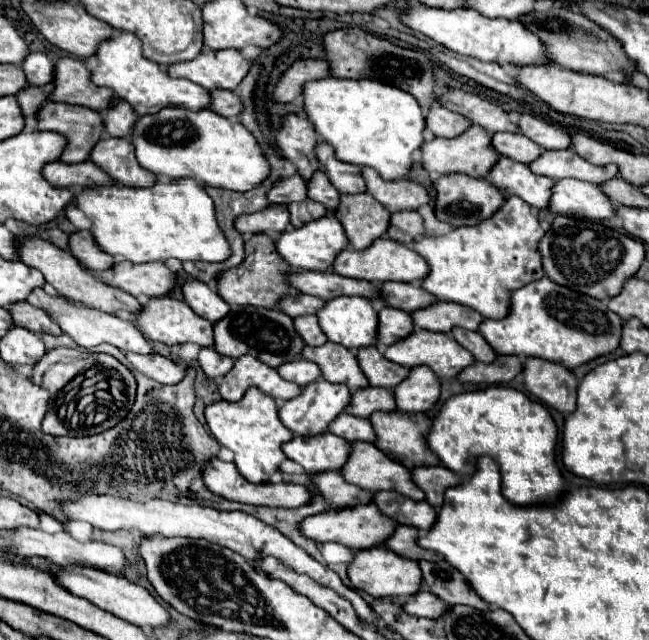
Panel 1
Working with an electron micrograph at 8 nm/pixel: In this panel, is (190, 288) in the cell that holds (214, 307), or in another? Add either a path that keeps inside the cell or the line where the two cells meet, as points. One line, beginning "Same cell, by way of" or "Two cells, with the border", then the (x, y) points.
Same cell, by way of (204, 297)

